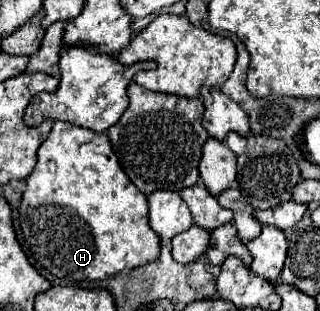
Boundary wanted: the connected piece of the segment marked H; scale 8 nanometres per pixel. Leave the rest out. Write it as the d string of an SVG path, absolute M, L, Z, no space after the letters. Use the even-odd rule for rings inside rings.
M55 121L49 137L41 143L39 151L37 151L37 165L35 169L31 171L31 175L25 179L27 183L27 189L23 191L23 197L21 197L21 207L19 207L19 225L21 225L21 235L23 235L23 249L25 249L25 255L29 259L29 263L41 273L49 273L53 277L59 277L59 279L71 279L71 281L97 281L97 279L107 279L123 269L135 269L135 267L141 267L145 263L151 263L157 255L159 255L159 237L157 233L153 233L153 229L149 227L149 219L147 219L147 197L127 179L125 171L121 169L119 165L119 159L115 157L113 149L111 149L111 143L107 139L105 133L95 133L95 131L89 131L89 129L83 129L83 127L77 127L77 125L71 125L71 123L65 123L65 121Z

